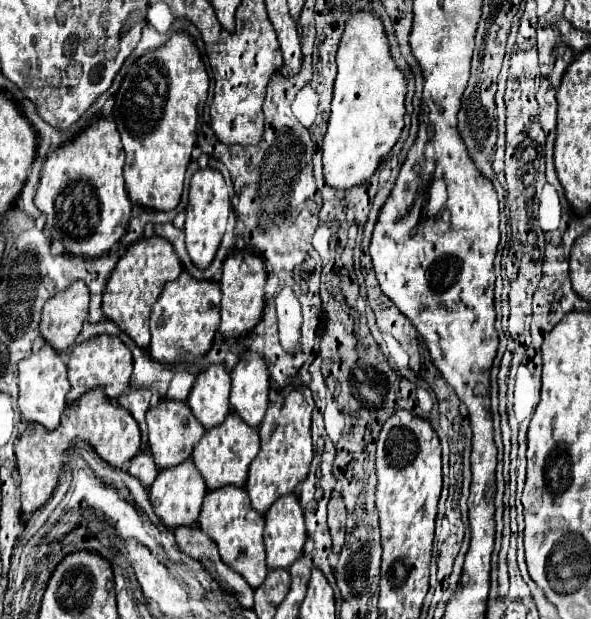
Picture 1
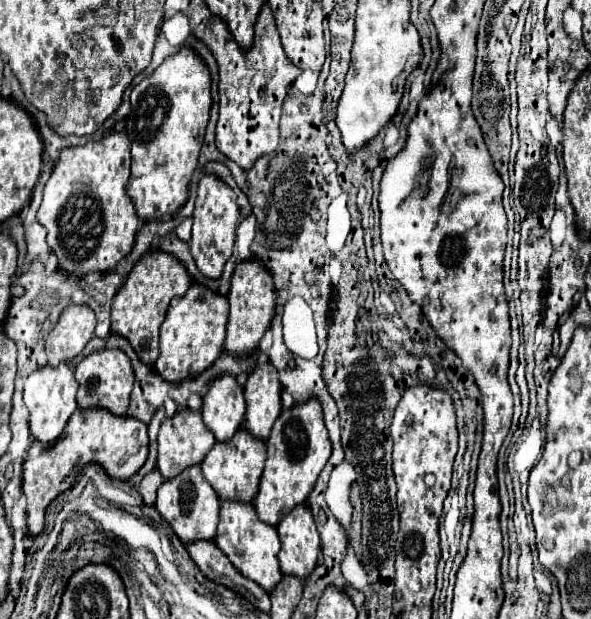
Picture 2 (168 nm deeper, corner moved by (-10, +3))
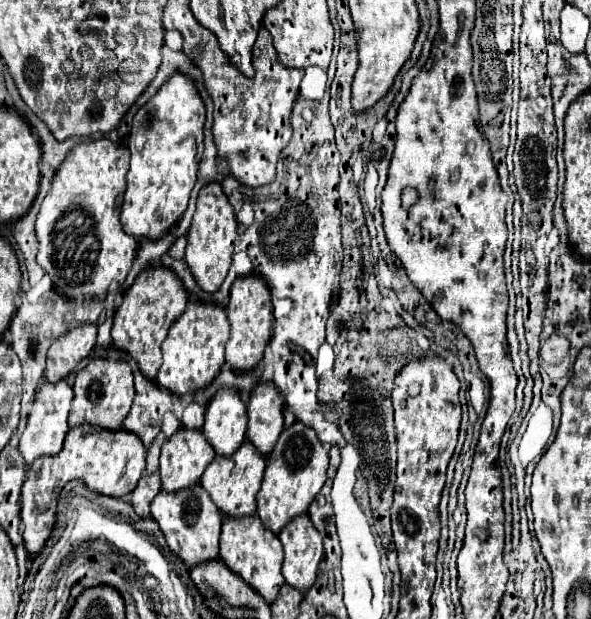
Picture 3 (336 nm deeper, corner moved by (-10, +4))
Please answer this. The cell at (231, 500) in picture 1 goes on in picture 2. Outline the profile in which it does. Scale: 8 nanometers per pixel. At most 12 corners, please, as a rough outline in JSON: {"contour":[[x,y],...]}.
{"contour":[[224,501],[216,545],[272,593],[280,539],[252,503]]}

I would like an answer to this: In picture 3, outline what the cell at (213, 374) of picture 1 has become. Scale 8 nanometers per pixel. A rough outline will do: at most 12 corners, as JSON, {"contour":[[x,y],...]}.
{"contour":[[222,388],[206,406],[202,434],[216,454],[238,450],[246,404]]}

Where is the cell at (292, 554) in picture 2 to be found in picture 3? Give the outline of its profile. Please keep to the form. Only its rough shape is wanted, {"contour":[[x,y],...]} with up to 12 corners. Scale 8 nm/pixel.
{"contour":[[308,514],[292,518],[278,538],[282,574],[306,592],[324,556]]}

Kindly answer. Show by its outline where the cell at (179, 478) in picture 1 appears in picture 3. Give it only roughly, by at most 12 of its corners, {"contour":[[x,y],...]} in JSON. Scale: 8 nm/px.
{"contour":[[194,484],[152,518],[188,568],[218,558],[222,512]]}

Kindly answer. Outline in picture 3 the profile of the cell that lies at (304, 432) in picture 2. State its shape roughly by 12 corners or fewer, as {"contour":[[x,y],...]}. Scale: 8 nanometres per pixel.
{"contour":[[294,422],[266,456],[256,494],[278,534],[326,480],[328,450]]}

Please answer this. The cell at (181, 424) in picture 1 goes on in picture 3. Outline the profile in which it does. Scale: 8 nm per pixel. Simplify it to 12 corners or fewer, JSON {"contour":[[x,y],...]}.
{"contour":[[180,426],[160,452],[162,490],[196,484],[216,456],[202,430]]}

